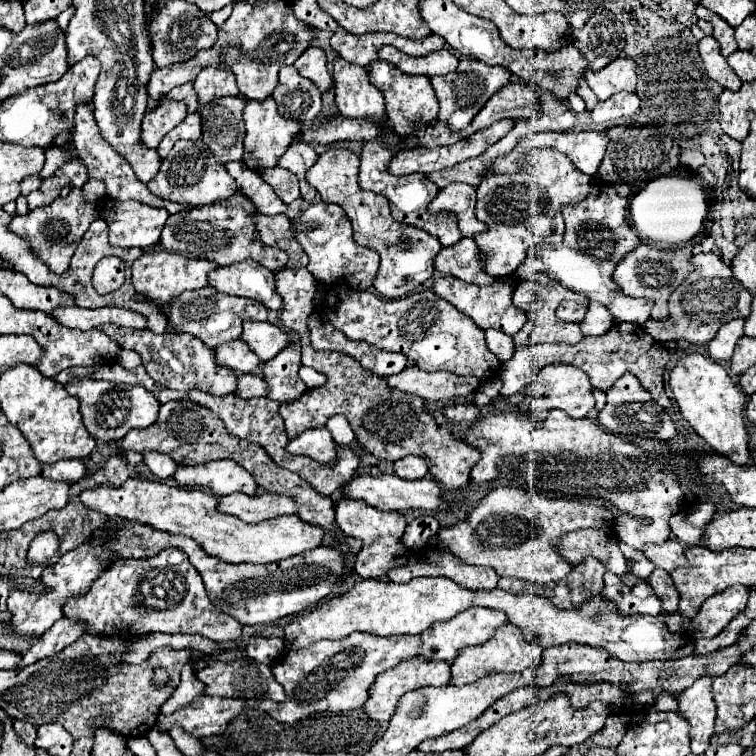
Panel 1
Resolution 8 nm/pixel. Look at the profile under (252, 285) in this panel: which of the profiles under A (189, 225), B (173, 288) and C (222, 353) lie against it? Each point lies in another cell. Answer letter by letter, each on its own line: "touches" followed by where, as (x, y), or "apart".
A: touches (249, 260)
B: touches (209, 273)
C: apart

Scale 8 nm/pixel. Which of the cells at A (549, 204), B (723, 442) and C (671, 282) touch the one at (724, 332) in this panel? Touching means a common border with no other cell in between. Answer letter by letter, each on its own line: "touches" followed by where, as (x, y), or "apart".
A: apart
B: touches (715, 359)
C: apart

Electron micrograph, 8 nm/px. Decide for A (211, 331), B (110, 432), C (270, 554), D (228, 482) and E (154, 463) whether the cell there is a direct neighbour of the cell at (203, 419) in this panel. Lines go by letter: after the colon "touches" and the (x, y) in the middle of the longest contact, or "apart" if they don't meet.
A: apart
B: touches (143, 427)
C: touches (311, 524)
D: touches (224, 458)
E: touches (169, 456)

